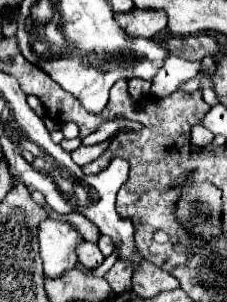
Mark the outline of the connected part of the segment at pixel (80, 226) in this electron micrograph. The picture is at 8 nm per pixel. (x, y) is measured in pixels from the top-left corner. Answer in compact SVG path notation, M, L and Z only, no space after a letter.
M46 207L48 209L48 213L50 213L50 217L54 217L54 219L66 219L66 221L70 221L82 235L84 235L84 239L86 241L92 241L92 243L96 243L98 245L98 239L100 239L100 229L96 229L96 225L92 225L84 215L80 215L80 213L72 213L72 215L58 215L56 211L52 211L50 207Z

